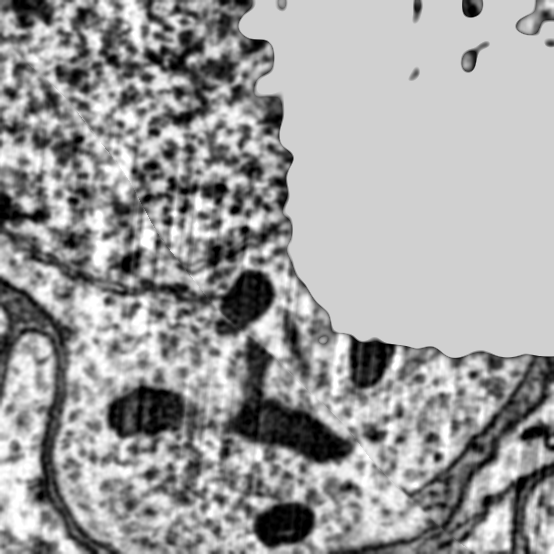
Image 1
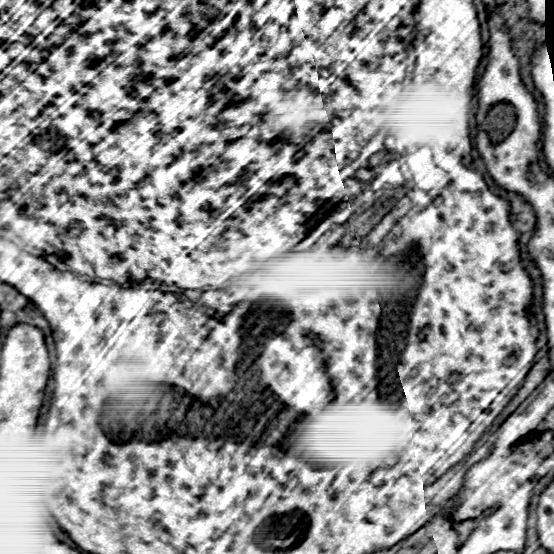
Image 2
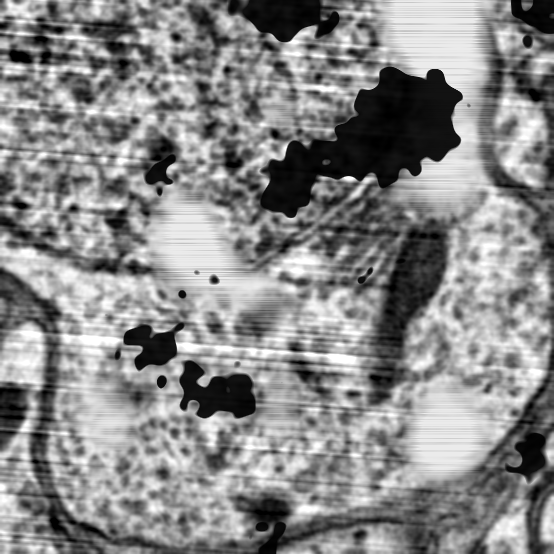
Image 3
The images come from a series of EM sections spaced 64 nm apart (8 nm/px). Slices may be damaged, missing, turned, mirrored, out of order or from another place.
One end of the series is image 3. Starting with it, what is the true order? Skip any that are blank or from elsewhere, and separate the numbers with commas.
3, 1, 2

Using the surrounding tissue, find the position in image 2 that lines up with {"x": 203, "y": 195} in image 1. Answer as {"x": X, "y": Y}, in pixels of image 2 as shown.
{"x": 209, "y": 225}

